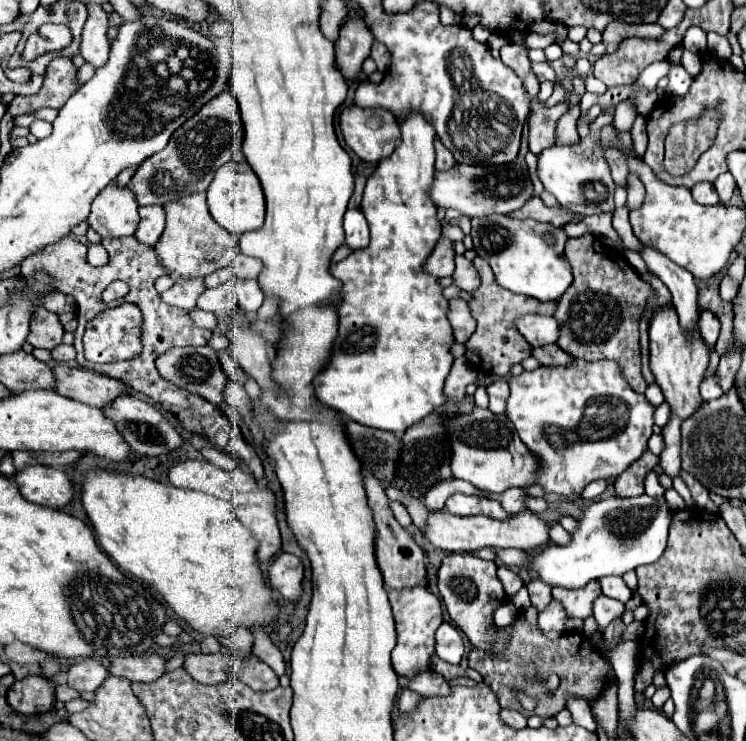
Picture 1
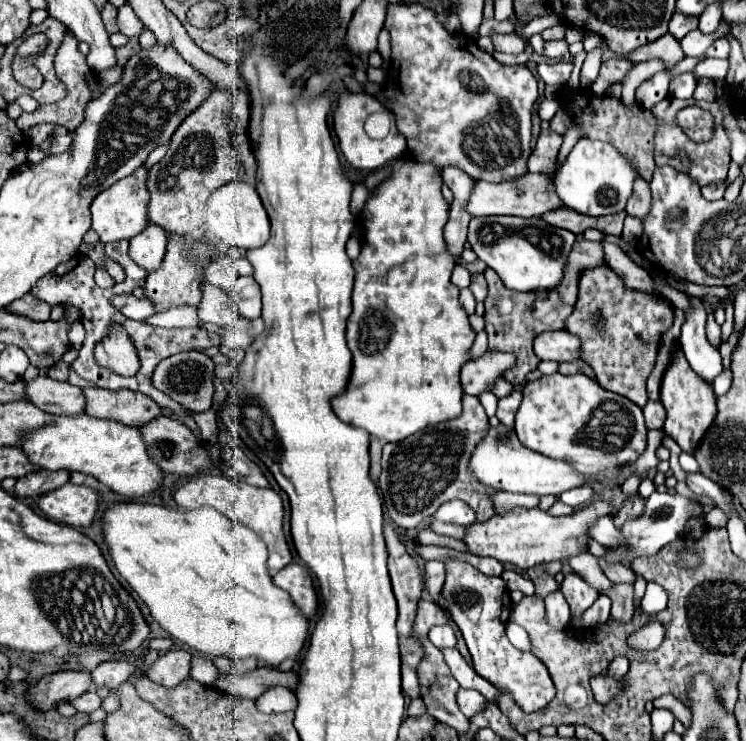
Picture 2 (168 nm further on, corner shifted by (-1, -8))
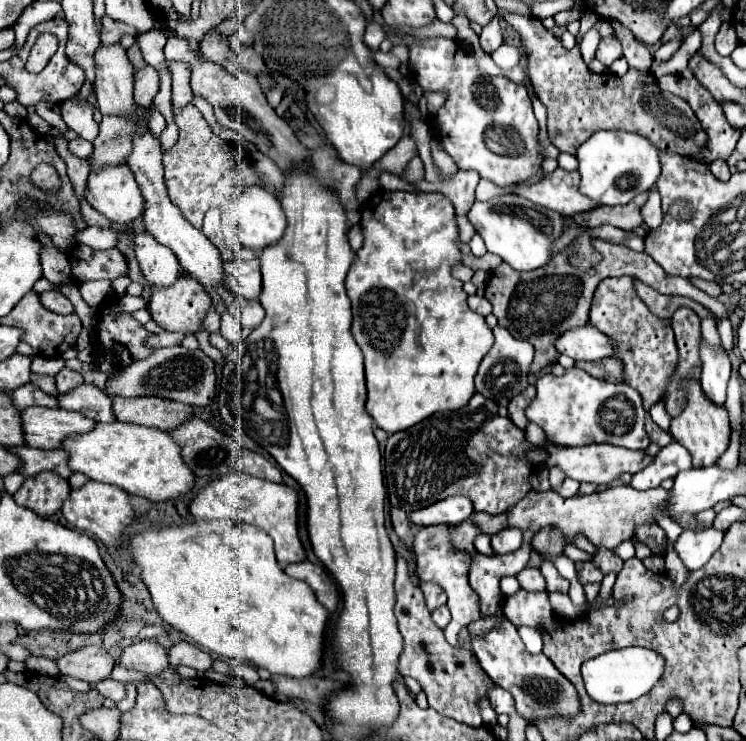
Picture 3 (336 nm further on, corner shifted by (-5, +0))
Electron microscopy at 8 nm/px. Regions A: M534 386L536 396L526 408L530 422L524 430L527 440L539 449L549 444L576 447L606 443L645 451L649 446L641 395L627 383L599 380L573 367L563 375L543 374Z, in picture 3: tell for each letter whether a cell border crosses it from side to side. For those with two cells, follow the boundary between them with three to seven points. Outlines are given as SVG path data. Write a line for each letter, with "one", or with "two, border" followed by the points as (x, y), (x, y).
A: two, border (530, 422), (536, 423), (542, 429), (549, 443)

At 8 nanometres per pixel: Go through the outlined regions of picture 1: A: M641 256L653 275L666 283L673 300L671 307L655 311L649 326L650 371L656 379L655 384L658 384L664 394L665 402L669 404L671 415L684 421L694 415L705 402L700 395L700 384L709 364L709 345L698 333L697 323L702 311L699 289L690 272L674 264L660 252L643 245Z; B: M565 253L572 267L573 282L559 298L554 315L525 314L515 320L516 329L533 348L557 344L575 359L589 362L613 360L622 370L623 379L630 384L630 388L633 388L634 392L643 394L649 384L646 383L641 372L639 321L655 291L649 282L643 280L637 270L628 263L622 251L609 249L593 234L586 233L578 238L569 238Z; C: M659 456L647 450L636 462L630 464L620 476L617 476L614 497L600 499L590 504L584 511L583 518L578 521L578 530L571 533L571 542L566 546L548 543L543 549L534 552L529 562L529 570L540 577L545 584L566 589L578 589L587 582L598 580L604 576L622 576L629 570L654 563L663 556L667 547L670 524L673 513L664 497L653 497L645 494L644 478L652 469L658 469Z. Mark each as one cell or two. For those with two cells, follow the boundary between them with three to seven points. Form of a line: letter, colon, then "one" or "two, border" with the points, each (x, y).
A: two, border (672, 305), (682, 332), (686, 336), (691, 336), (697, 332)
B: two, border (553, 316), (559, 326), (557, 343)
C: two, border (644, 494), (641, 493), (631, 497), (616, 495)

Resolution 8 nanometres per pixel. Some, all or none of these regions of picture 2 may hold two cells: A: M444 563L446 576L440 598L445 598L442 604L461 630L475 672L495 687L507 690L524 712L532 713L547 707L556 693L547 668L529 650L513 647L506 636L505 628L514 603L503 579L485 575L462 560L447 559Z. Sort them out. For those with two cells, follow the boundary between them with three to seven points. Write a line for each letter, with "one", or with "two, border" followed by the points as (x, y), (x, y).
A: one

